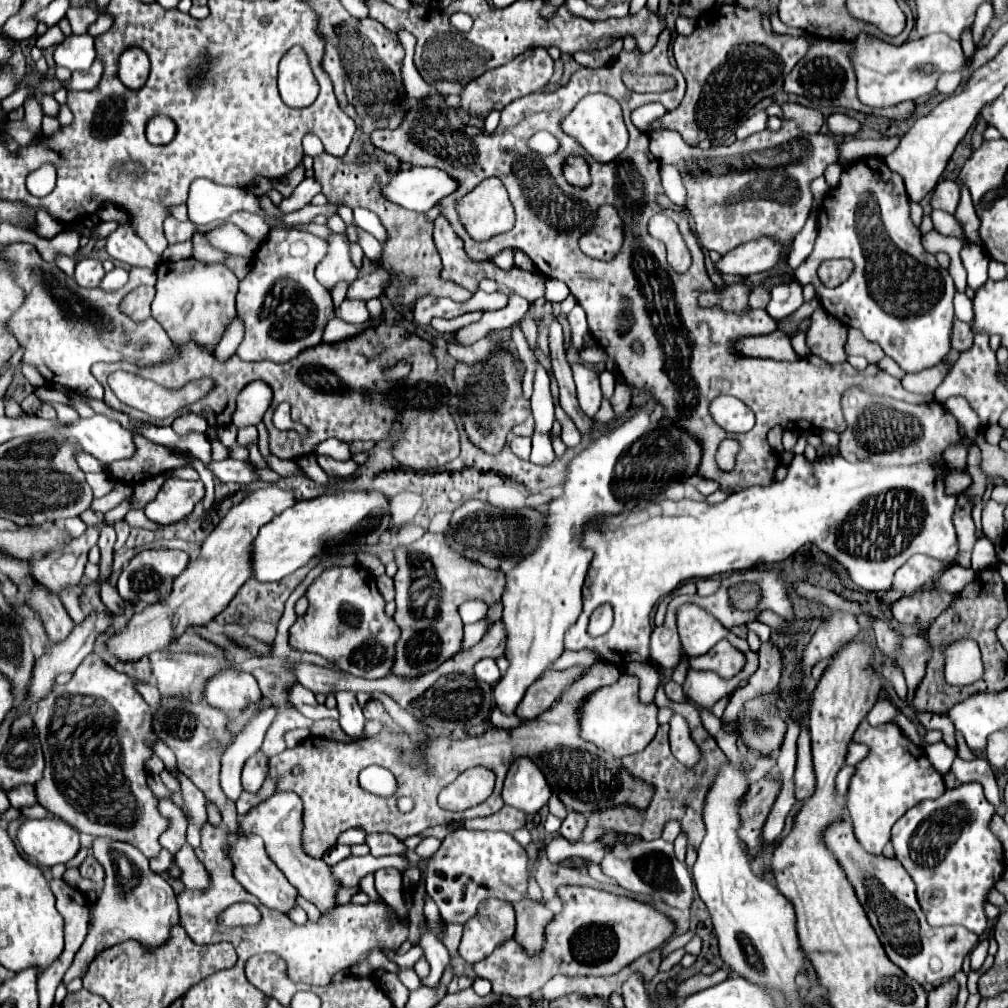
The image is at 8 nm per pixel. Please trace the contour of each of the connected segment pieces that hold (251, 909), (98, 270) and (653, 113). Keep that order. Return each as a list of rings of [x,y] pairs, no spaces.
[[[238,902],[228,906],[220,916],[218,916],[218,924],[226,928],[226,924],[230,922],[250,922],[250,920],[260,920],[260,910],[250,904],[250,902]]]
[[[88,258],[88,260],[80,260],[76,264],[76,274],[74,280],[80,286],[98,286],[100,280],[104,276],[104,268],[102,262],[98,258]]]
[[[659,102],[644,104],[632,112],[632,124],[638,130],[646,132],[646,130],[650,129],[650,123],[662,117],[666,112],[666,108]]]

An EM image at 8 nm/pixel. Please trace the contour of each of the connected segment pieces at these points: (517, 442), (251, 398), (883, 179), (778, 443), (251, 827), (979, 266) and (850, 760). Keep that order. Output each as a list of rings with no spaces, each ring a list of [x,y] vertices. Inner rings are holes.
[[[512,436],[508,444],[510,444],[512,452],[514,452],[518,458],[522,458],[522,460],[528,460],[528,456],[530,456],[530,438]]]
[[[262,380],[250,382],[238,396],[238,408],[234,412],[232,422],[238,428],[246,426],[246,424],[262,422],[262,416],[264,416],[266,408],[270,406],[270,400],[272,400],[272,392],[266,382],[262,382]]]
[[[862,158],[858,164],[844,168],[840,186],[832,188],[830,196],[826,196],[822,210],[818,212],[816,246],[800,268],[794,270],[794,276],[802,286],[812,284],[816,288],[816,298],[830,316],[838,318],[844,326],[860,330],[866,340],[880,344],[886,356],[894,358],[906,372],[920,372],[942,362],[942,358],[950,352],[950,332],[954,322],[952,298],[956,288],[952,276],[938,264],[934,254],[922,248],[920,236],[920,230],[910,220],[908,196],[902,178],[890,172],[882,158]],[[830,258],[848,258],[854,262],[850,278],[836,288],[822,286],[816,276],[818,266]]]
[[[776,426],[776,428],[772,428],[772,430],[768,432],[768,442],[770,442],[770,446],[772,446],[776,452],[782,452],[782,450],[784,450],[784,448],[782,448],[782,432],[784,432],[782,426]]]
[[[274,792],[270,798],[262,800],[260,804],[252,806],[246,816],[242,816],[242,832],[246,836],[260,836],[264,840],[264,846],[268,850],[268,856],[272,862],[282,870],[282,874],[288,878],[288,882],[320,912],[332,912],[334,908],[334,896],[338,886],[334,884],[330,876],[330,866],[324,864],[324,860],[312,858],[302,848],[302,800],[294,792]]]
[[[972,244],[970,248],[962,250],[962,262],[964,262],[964,268],[968,270],[968,286],[972,290],[980,288],[980,284],[988,280],[990,256],[986,256],[986,250],[978,244]]]
[[[852,742],[850,748],[848,748],[848,754],[846,754],[846,764],[850,764],[850,766],[858,764],[860,760],[864,760],[864,758],[868,756],[868,752],[870,752],[870,748],[868,748],[866,744],[856,744],[856,742]]]

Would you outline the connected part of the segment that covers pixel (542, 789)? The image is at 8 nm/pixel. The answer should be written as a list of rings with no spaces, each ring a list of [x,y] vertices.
[[[516,760],[504,780],[504,804],[522,810],[524,814],[536,814],[548,802],[548,798],[550,786],[542,778],[542,772],[534,768],[532,760]]]

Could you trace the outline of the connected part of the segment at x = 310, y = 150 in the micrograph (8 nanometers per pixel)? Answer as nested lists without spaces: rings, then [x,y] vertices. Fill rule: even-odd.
[[[314,134],[304,136],[304,154],[308,154],[308,156],[316,158],[320,152],[324,152],[320,138],[318,138],[318,136],[314,136]]]

